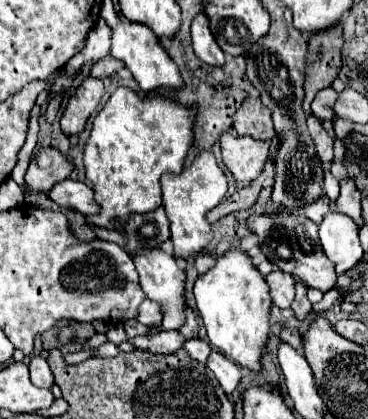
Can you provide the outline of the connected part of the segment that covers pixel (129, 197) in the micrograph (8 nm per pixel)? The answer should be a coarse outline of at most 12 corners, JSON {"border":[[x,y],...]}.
{"border":[[118,88],[84,146],[96,216],[114,230],[162,204],[194,110]]}

